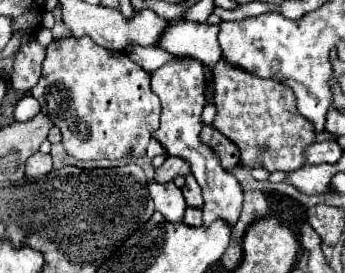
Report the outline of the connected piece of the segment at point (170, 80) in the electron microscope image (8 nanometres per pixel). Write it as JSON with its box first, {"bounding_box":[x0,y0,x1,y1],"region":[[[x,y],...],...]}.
{"bounding_box":[152,59,242,227],"region":[[[174,59],[162,65],[160,69],[156,69],[152,73],[152,91],[160,97],[162,113],[160,113],[160,127],[152,135],[164,145],[168,155],[182,157],[184,161],[190,163],[192,175],[196,177],[204,193],[204,209],[202,209],[204,225],[210,225],[222,219],[232,227],[240,217],[242,189],[236,177],[218,165],[218,157],[214,157],[214,153],[206,149],[206,145],[198,143],[198,133],[202,131],[200,115],[206,99],[204,89],[206,89],[204,63],[198,59]]]}

